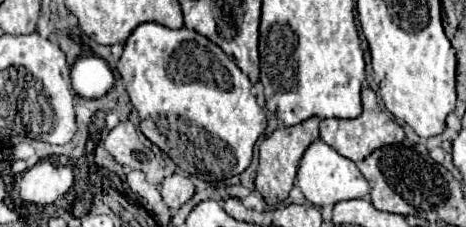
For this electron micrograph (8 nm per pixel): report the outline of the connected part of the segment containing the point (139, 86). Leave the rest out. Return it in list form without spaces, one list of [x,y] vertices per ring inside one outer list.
[[[142,23],[124,43],[124,53],[116,69],[122,75],[130,101],[140,115],[140,131],[184,173],[212,185],[232,175],[240,175],[250,165],[254,143],[266,129],[266,115],[250,91],[250,79],[216,43],[186,27],[168,29],[158,23]]]

